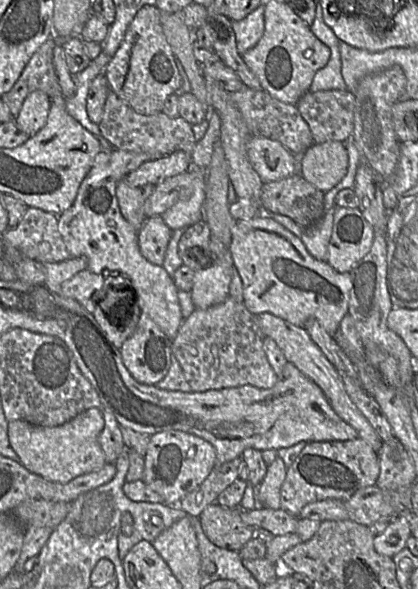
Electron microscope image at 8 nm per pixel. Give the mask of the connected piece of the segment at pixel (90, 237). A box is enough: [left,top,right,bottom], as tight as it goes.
[58,148,184,340]

